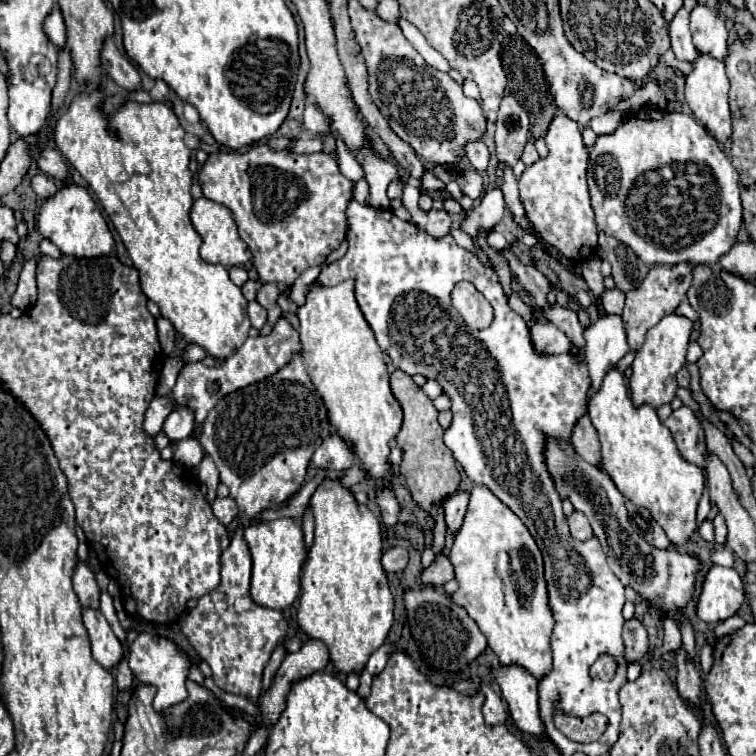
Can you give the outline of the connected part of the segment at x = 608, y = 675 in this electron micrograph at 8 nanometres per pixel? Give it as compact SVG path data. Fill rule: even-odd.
M600 654L598 660L592 664L590 672L592 672L592 676L596 676L600 680L612 680L616 674L616 668L618 668L618 662L610 654Z

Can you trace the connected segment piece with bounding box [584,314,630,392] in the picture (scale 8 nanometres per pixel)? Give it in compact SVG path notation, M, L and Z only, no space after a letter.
M602 316L584 332L586 338L586 364L592 380L592 392L600 390L600 384L610 368L630 350L620 316Z

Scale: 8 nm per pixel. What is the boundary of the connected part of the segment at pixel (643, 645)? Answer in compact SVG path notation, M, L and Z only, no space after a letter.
M636 618L626 620L624 624L624 656L626 656L626 664L634 664L634 662L642 662L642 658L646 658L648 654L648 634L646 628L642 626L642 622L638 622Z

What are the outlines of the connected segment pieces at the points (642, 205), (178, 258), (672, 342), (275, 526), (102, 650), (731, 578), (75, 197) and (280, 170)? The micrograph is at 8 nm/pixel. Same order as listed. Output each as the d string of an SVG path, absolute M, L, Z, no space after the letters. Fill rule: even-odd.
M642 108L612 134L600 134L590 150L588 188L598 230L628 244L648 264L714 264L730 252L742 226L738 176L730 158L708 130L690 114Z
M92 90L90 96L84 96L84 94L76 96L74 102L70 104L70 108L58 118L58 122L56 122L56 126L54 126L54 142L56 142L58 150L70 160L70 164L72 164L72 166L82 174L82 178L90 184L90 188L96 192L98 200L102 202L104 210L106 210L108 216L112 218L112 222L114 222L114 226L116 226L116 230L118 230L118 234L120 234L120 238L122 238L122 242L124 242L124 246L126 246L126 250L128 250L132 262L134 262L134 268L140 272L140 286L142 286L142 292L144 292L150 300L154 300L154 302L160 306L162 316L164 316L166 320L172 322L174 330L182 336L184 342L202 346L204 352L206 352L208 356L216 358L216 360L226 360L228 356L232 356L232 354L246 342L248 330L250 330L252 324L250 324L250 318L248 318L248 312L246 312L248 302L246 302L246 298L242 296L240 288L230 280L228 270L226 270L224 266L220 266L220 264L208 264L208 262L204 262L204 260L200 258L200 252L198 252L198 250L200 250L202 238L198 236L198 232L194 230L194 226L192 226L192 222L190 222L190 208L192 208L192 202L194 202L194 200L192 200L192 194L190 194L192 172L188 170L190 150L188 150L188 146L186 146L186 142L184 142L184 134L186 134L186 132L182 130L182 126L180 126L180 122L178 122L178 118L176 118L176 114L174 114L168 106L164 106L164 104L158 104L158 102L154 102L154 104L126 102L120 110L116 110L116 112L112 112L112 114L106 114L106 112L96 110L96 106L98 106L100 102L102 102L100 90ZM108 130L114 130L116 136L112 136Z
M668 314L664 316L656 326L652 326L646 334L646 342L636 352L636 358L632 362L632 376L630 376L630 398L634 406L650 404L652 408L658 408L662 404L670 404L676 396L676 372L686 362L686 348L690 342L690 330L692 322L684 316Z
M292 518L272 520L268 524L248 526L244 536L252 554L252 580L250 580L252 600L260 606L274 610L290 608L300 594L300 574L302 564L306 560L304 534L300 522Z
M84 608L84 626L90 634L92 654L100 666L112 670L122 660L122 644L100 610Z
M712 566L702 584L698 602L698 618L718 624L738 612L744 602L744 582L734 568Z
M74 182L60 186L54 196L42 200L40 218L48 218L48 236L54 234L54 244L62 250L62 254L92 258L110 254L114 250L114 240L100 208L88 190Z
M266 144L250 148L246 152L214 152L208 154L206 162L198 171L197 180L202 192L212 202L220 202L232 212L238 226L240 238L248 244L254 266L262 282L278 282L280 292L288 294L294 280L310 266L320 264L326 256L336 250L344 232L344 208L352 192L352 182L340 174L336 160L326 152L314 154L292 154L288 150L272 152Z

